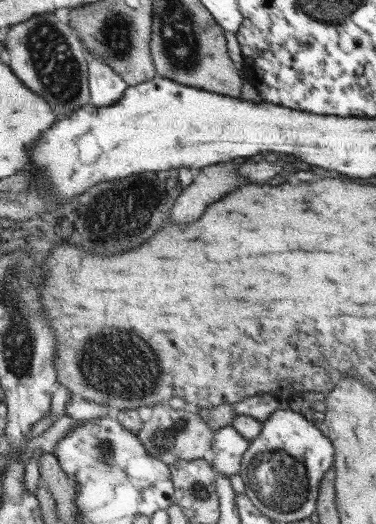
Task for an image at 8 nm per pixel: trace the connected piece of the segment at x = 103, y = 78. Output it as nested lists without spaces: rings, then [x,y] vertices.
[[[84,46],[84,51],[90,69],[92,104],[99,107],[114,104],[127,91],[128,84],[97,53],[89,50],[87,46]]]

